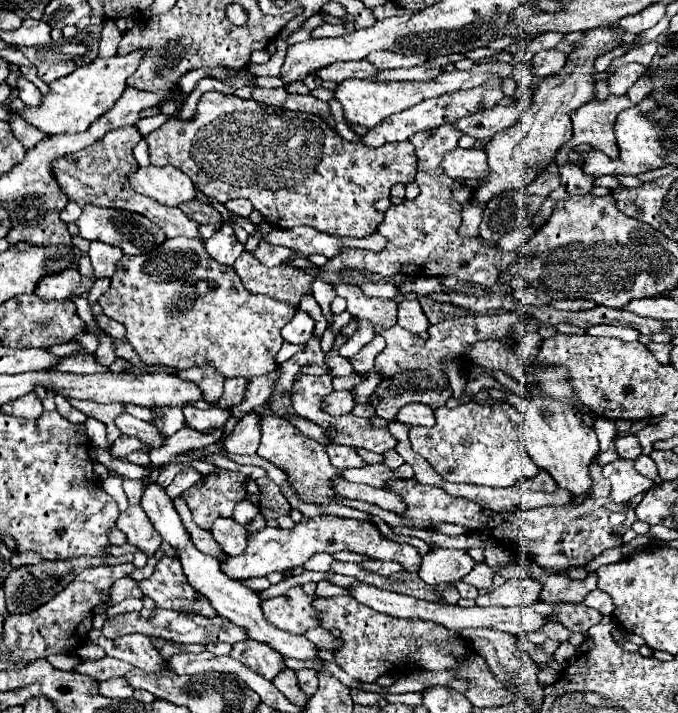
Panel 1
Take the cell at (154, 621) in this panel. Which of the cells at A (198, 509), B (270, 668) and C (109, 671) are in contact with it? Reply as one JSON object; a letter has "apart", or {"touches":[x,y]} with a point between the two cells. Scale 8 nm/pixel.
{"A":"apart","B":{"touches":[241,641]},"C":"apart"}

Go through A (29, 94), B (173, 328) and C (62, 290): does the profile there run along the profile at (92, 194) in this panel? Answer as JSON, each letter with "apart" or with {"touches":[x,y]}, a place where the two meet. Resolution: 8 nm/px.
{"A":"apart","B":{"touches":[185,236]},"C":"apart"}

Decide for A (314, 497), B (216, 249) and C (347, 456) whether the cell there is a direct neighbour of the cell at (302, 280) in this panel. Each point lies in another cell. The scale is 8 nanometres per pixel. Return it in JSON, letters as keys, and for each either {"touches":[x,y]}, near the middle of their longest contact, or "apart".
{"A":"apart","B":{"touches":[238,257]},"C":"apart"}

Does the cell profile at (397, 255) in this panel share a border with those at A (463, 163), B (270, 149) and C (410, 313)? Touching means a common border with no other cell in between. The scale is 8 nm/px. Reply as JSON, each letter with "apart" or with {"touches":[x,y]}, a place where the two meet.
{"A":{"touches":[441,167]},"B":{"touches":[416,158]},"C":"apart"}

